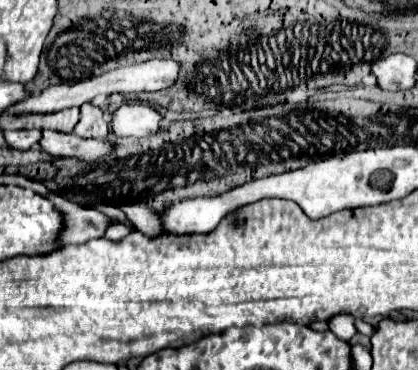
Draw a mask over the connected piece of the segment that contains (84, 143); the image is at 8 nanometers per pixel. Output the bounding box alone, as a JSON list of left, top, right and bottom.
[39,130,115,164]

